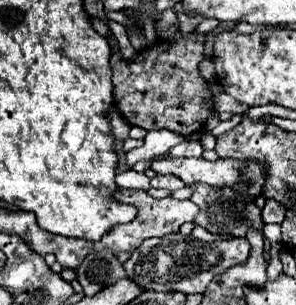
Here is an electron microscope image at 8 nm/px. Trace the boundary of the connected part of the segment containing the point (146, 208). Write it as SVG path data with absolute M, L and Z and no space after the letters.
M116 190L114 200L118 202L128 202L132 206L138 208L138 214L132 222L128 224L116 224L112 226L112 230L108 230L102 240L98 242L100 244L100 250L106 250L106 252L112 252L112 254L118 254L118 252L132 252L136 250L146 238L152 238L152 236L164 236L164 234L170 234L170 232L178 232L178 228L184 224L184 222L192 222L196 216L198 216L198 206L192 202L192 200L176 200L172 196L166 196L162 200L158 198L152 198L148 196L148 192L144 190Z

